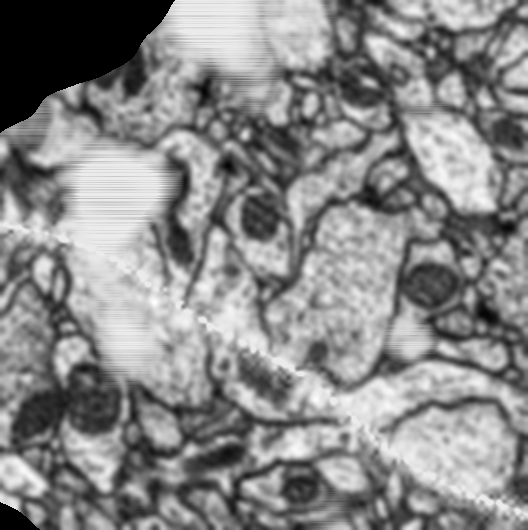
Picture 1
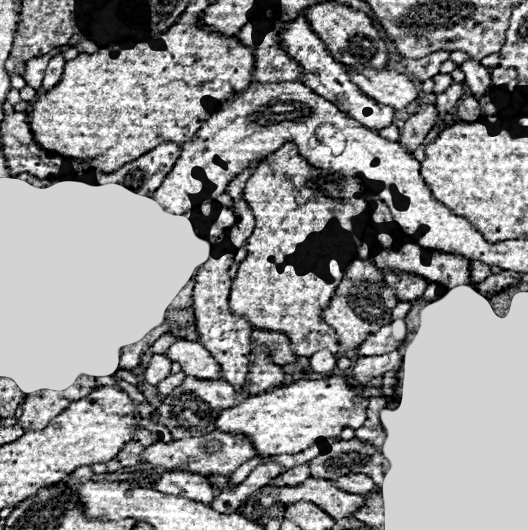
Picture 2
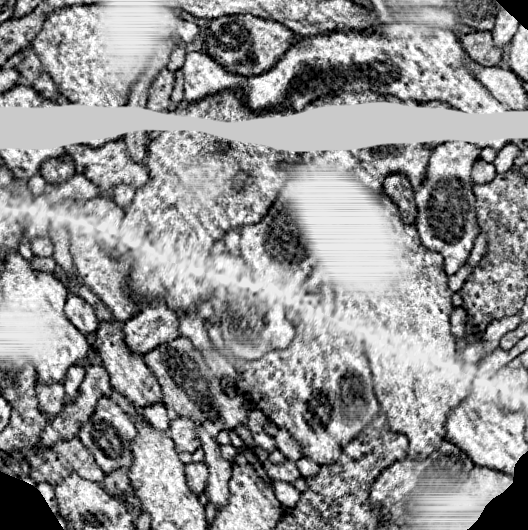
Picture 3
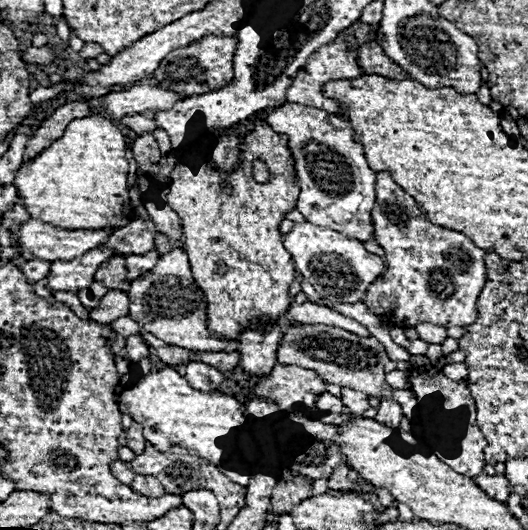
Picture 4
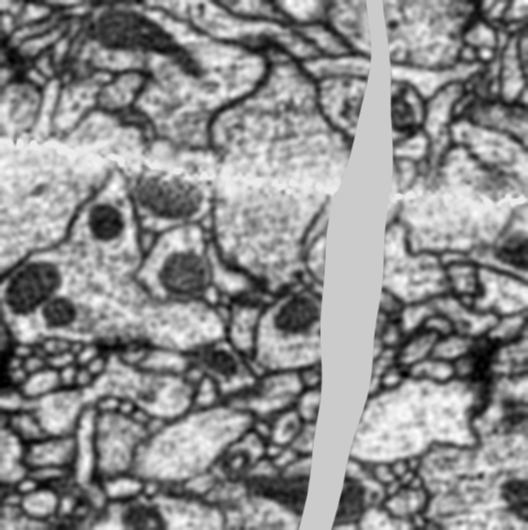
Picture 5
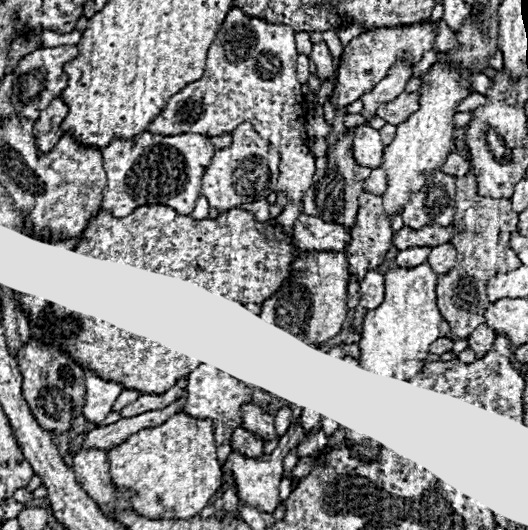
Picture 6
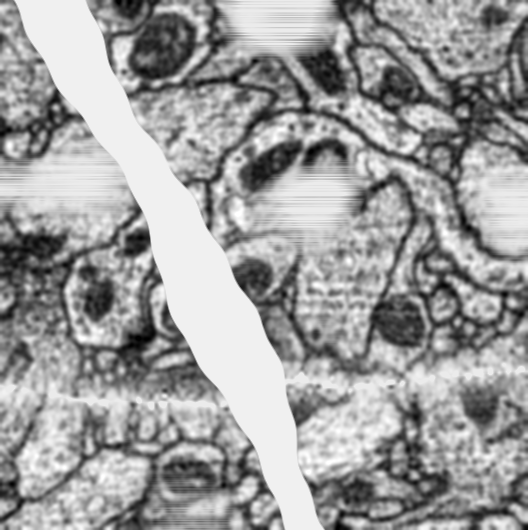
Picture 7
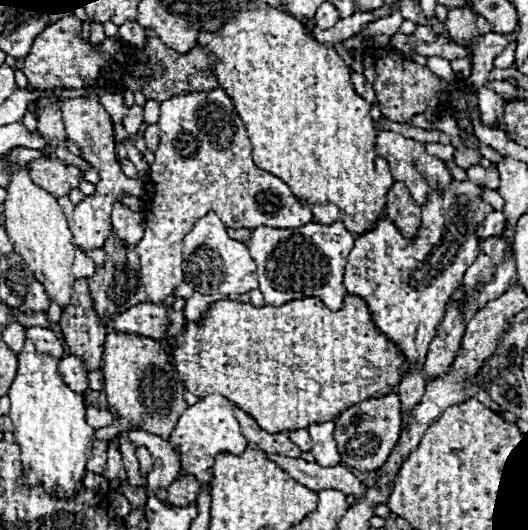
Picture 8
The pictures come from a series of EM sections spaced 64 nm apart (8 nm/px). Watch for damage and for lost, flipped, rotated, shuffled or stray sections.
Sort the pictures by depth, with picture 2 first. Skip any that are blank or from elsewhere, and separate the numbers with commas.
2, 1, 7, 4, 3, 6, 8, 5

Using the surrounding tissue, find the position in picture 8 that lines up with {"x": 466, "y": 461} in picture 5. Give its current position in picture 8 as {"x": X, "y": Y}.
{"x": 1, "y": 488}

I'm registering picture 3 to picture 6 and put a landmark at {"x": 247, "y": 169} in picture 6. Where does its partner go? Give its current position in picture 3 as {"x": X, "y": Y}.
{"x": 254, "y": 309}

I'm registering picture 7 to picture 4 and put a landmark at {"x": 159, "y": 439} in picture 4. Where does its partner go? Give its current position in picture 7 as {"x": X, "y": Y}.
{"x": 376, "y": 461}

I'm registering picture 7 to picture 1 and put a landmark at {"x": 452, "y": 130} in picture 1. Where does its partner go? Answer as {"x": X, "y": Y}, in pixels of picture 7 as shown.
{"x": 315, "y": 467}

